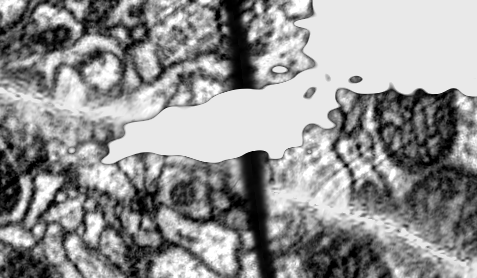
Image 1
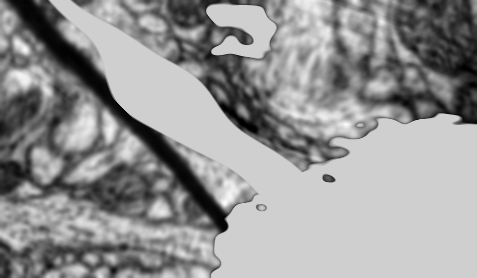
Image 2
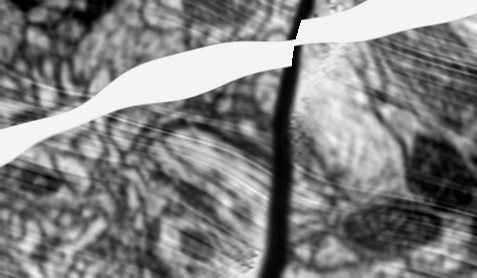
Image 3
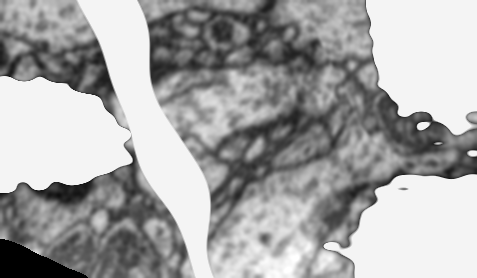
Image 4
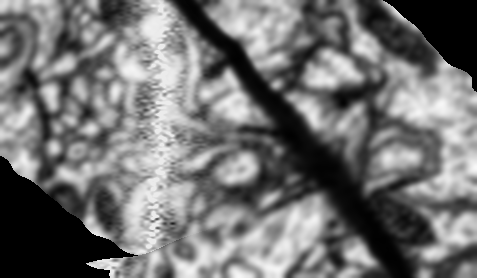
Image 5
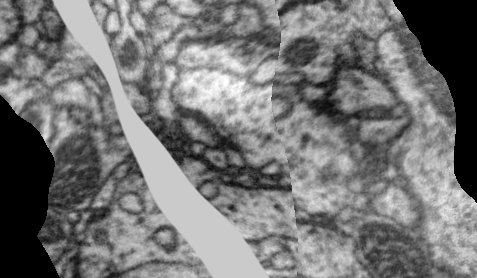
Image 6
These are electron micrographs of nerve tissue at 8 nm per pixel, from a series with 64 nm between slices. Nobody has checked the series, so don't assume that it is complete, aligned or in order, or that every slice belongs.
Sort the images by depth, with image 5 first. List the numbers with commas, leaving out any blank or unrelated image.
5, 6, 3, 1, 2, 4

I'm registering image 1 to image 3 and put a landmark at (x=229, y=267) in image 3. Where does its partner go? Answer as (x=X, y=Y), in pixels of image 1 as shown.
(x=199, y=215)

